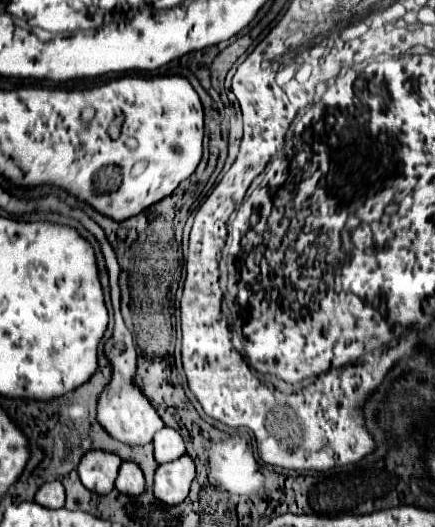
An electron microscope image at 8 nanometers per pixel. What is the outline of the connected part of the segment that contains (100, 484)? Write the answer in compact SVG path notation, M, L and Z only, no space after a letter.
M91 450L91 454L85 454L79 462L79 478L83 486L95 494L109 494L115 486L115 478L119 474L121 458L109 452Z

